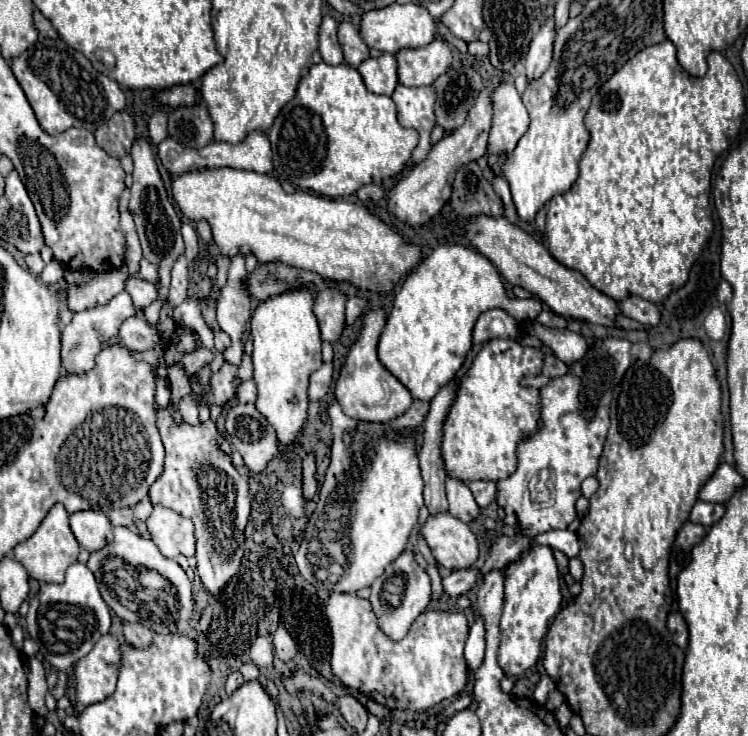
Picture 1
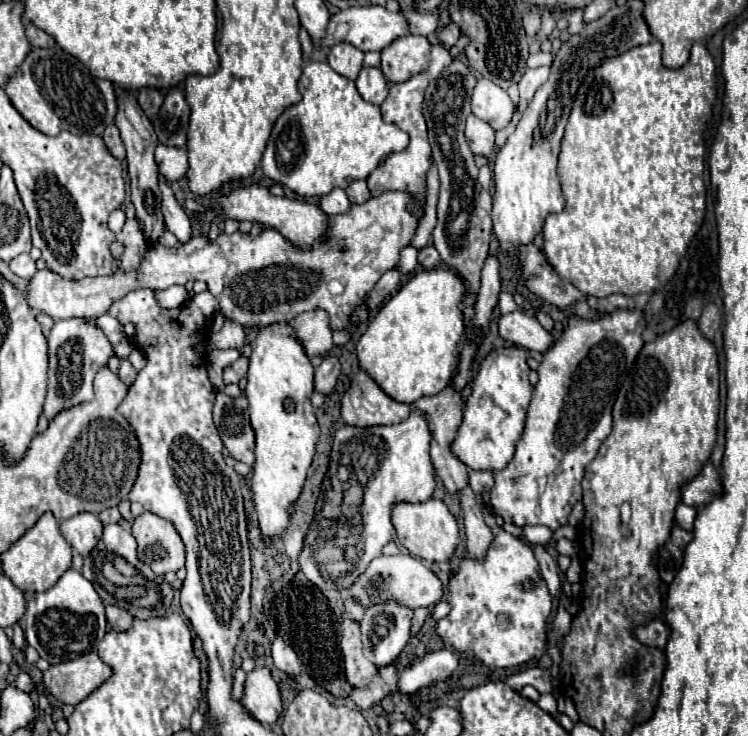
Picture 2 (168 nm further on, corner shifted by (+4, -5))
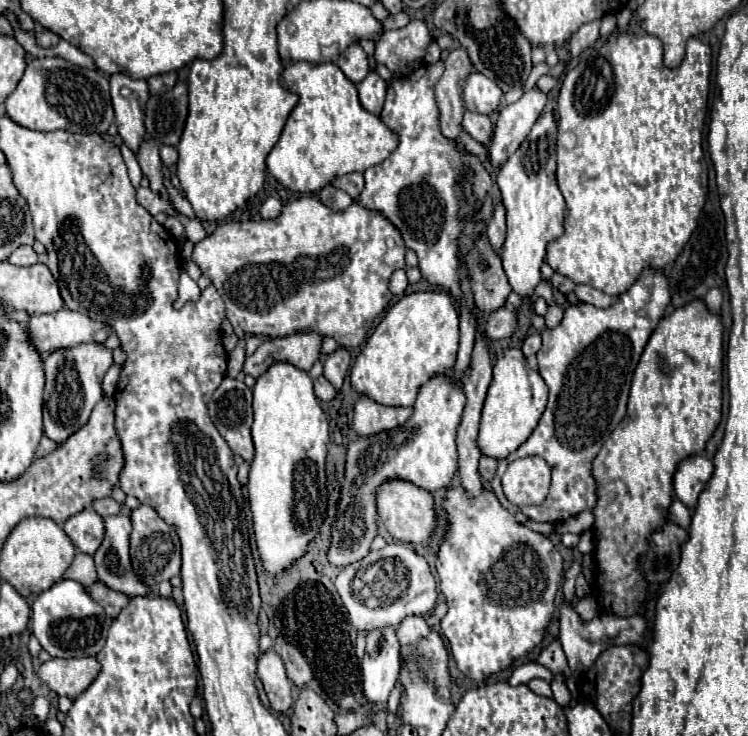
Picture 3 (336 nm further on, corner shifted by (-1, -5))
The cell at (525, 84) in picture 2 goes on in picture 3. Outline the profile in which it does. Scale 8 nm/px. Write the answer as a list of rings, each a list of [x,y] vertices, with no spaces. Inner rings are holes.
[[[533,85],[523,93],[523,97],[517,103],[505,105],[499,111],[493,139],[489,145],[489,161],[493,165],[503,165],[507,157],[515,153],[515,149],[521,145],[521,141],[535,125],[545,105],[547,93],[543,93],[537,85]]]

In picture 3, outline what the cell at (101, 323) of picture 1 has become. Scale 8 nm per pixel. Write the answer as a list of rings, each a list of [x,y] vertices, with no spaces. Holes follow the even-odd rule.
[[[81,343],[69,349],[55,349],[47,355],[45,359],[45,399],[43,399],[43,425],[45,425],[45,435],[51,437],[55,443],[63,441],[63,437],[69,437],[79,429],[79,425],[85,425],[89,419],[95,403],[103,397],[101,391],[101,381],[107,369],[113,365],[113,349],[109,349],[105,343]]]

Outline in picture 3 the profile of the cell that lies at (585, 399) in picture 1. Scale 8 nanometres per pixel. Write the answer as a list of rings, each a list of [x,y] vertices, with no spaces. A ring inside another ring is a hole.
[[[647,271],[627,293],[619,295],[615,305],[607,309],[597,309],[587,303],[571,305],[565,309],[559,327],[541,333],[543,345],[537,353],[537,361],[539,375],[549,387],[547,409],[531,437],[517,451],[499,461],[497,475],[491,481],[493,493],[509,511],[521,511],[525,517],[539,523],[559,523],[579,511],[593,509],[595,479],[591,477],[591,461],[611,435],[613,427],[623,419],[635,365],[667,305],[667,277],[663,277],[663,273]],[[529,455],[539,455],[549,463],[553,471],[551,489],[541,505],[515,509],[503,495],[501,475],[513,459]]]

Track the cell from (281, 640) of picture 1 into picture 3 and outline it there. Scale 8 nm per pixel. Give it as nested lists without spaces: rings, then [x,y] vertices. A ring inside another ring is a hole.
[[[283,643],[277,647],[277,653],[281,655],[285,669],[287,669],[287,677],[297,685],[297,687],[305,687],[309,681],[313,679],[313,671],[310,665],[307,665],[305,657],[301,655],[301,651],[289,643]]]

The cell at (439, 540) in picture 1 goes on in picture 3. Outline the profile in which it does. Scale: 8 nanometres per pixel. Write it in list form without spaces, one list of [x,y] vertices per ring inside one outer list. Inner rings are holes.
[[[387,481],[379,487],[377,509],[379,509],[381,523],[395,539],[403,543],[411,543],[411,545],[423,545],[423,547],[431,543],[433,533],[435,533],[435,507],[433,507],[431,493],[407,481]]]

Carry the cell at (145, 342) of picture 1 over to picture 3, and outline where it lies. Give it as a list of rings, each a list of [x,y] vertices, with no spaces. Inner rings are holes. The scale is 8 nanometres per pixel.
[[[59,309],[47,315],[31,315],[29,331],[41,357],[61,347],[73,347],[91,341],[103,343],[113,333],[109,325],[69,309]]]

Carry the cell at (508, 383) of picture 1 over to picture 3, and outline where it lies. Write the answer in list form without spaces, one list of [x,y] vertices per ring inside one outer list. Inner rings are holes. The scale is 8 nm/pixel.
[[[505,349],[493,365],[493,381],[487,391],[487,399],[481,413],[477,449],[493,459],[505,459],[519,445],[527,441],[527,437],[537,427],[547,405],[547,385],[537,371],[527,365],[521,349]]]

